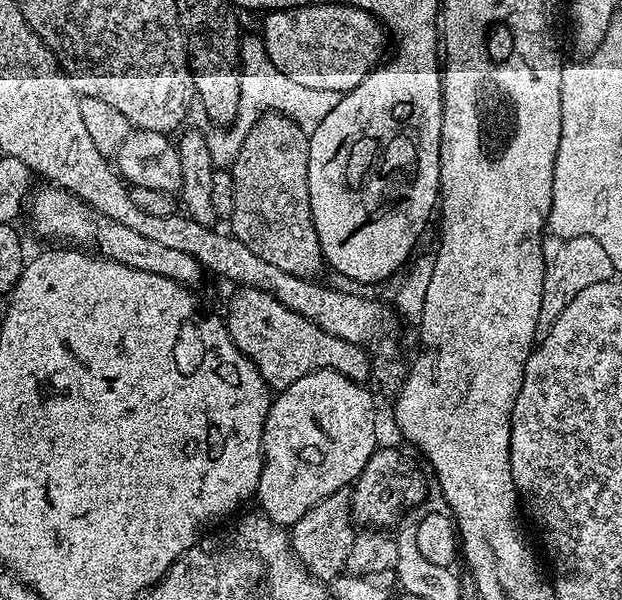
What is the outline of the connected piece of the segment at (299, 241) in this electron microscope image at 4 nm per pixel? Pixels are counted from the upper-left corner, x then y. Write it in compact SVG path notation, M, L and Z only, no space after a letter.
M269 111L255 122L253 129L249 129L249 133L241 145L241 153L229 164L229 170L233 177L233 213L229 220L229 226L231 226L229 227L230 234L234 235L237 240L245 245L249 245L249 249L253 249L253 253L257 253L257 257L261 257L261 261L269 261L269 265L277 265L277 269L281 269L290 275L295 275L298 279L314 280L318 276L315 274L321 269L324 270L325 260L323 258L323 250L321 249L321 241L317 237L317 229L313 225L313 213L309 205L308 132L303 131L301 125L297 125L289 117L279 114L277 111Z

